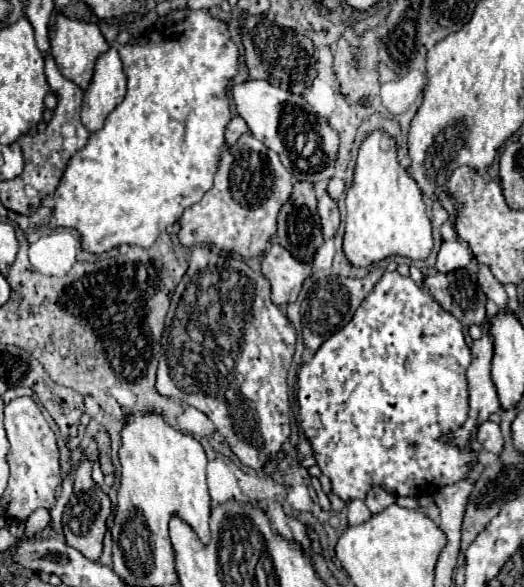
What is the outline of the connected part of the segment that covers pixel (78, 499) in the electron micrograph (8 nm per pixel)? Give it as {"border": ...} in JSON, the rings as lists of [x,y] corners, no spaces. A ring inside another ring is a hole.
{"border":[[[82,461],[74,473],[74,491],[70,497],[70,509],[72,511],[68,511],[62,525],[64,525],[64,537],[66,537],[68,545],[78,549],[84,557],[98,561],[98,557],[102,553],[102,539],[106,533],[106,517],[110,515],[112,507],[110,507],[110,499],[104,491],[94,491],[96,483],[92,481],[90,473],[92,473],[92,463]]]}

